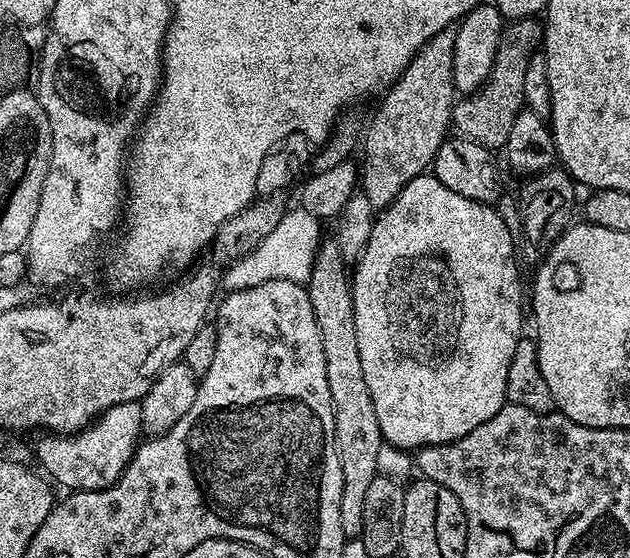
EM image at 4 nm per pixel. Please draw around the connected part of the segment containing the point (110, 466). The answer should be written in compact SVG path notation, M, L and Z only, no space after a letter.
M136 402L111 405L84 431L56 437L45 435L41 438L43 439L37 443L37 459L41 462L40 470L46 476L54 480L57 478L63 486L69 487L65 489L70 492L102 491L119 481L137 452L138 443L142 442L141 404Z

